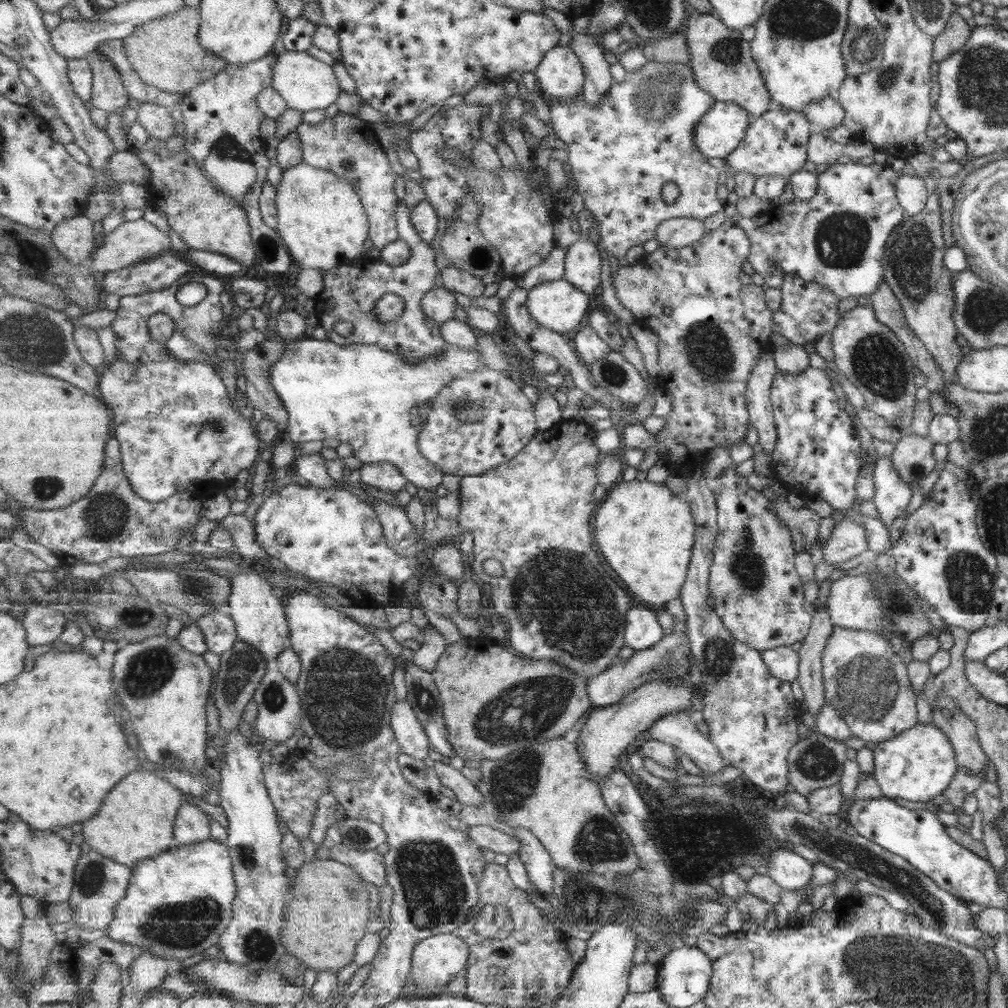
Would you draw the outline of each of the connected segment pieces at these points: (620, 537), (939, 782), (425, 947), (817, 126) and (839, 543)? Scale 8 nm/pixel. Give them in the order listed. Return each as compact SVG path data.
M636 478L628 482L623 481L605 494L603 504L594 515L593 527L599 548L605 554L607 562L611 562L617 574L625 580L633 598L660 613L661 610L666 610L671 600L681 597L693 557L697 532L691 503L686 501L684 495L675 494L665 483L655 483L647 478L643 481Z
M931 722L917 724L888 740L875 743L872 748L873 771L883 797L903 798L911 802L927 802L941 794L957 771L954 752L949 740Z
M435 934L415 948L413 983L426 992L437 992L465 969L469 960L470 946L459 934Z
M834 94L809 101L802 112L812 128L818 132L842 125L842 119L844 118L844 111Z
M843 518L834 526L821 548L821 553L824 560L835 567L838 562L853 558L867 549L867 537L863 525L859 521Z

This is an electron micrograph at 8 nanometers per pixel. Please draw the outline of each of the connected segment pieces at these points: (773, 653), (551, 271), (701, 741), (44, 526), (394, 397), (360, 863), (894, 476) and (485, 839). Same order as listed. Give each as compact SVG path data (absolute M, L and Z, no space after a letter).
M778 646L761 652L762 662L768 672L779 680L793 682L798 674L798 655L789 646Z
M556 247L554 252L541 265L535 266L525 274L516 277L519 287L533 289L543 282L564 278L568 249Z
M673 711L656 720L648 729L652 739L680 749L701 770L704 776L719 772L727 762L719 756L717 748L699 733L695 716L687 711Z
M114 434L106 450L104 471L87 497L52 511L21 506L17 510L18 526L24 528L32 540L49 548L65 565L88 562L101 566L113 556L155 556L177 550L181 538L199 526L204 516L204 499L189 491L156 503L141 498L125 474L122 449Z
M329 338L301 339L287 341L287 353L275 362L269 373L271 383L290 415L287 430L289 441L302 443L338 438L352 446L353 455L362 463L391 462L415 487L433 490L443 482L444 472L421 453L420 431L411 424L411 415L417 405L425 402L431 404L455 378L486 368L481 356L479 344L465 349L448 343L443 355L435 355L421 363L409 363L401 355L376 344L341 345Z
M345 843L329 848L327 857L349 865L364 881L369 881L377 888L388 884L385 854L380 854L376 849L366 851L351 849Z
M877 457L874 460L872 480L874 482L873 506L878 512L879 520L889 527L894 518L905 518L909 512L905 512L909 498L911 498L911 486L901 480L899 473L895 471L891 457Z
M489 825L471 826L468 828L468 834L482 850L489 848L496 853L509 856L521 850L521 841L515 834L509 836Z

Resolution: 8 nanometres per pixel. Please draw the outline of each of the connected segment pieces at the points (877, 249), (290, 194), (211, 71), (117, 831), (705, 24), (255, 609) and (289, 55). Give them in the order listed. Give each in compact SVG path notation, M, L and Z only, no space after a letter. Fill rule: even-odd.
M838 162L816 176L815 195L807 200L794 197L789 204L783 202L777 208L769 208L760 215L739 217L737 225L750 239L751 268L771 288L780 288L781 273L794 274L802 281L815 282L833 291L835 296L847 298L870 295L882 280L883 252L887 237L895 226L906 216L897 203L895 182L899 174L887 164L867 164Z
M302 162L282 172L282 179L277 188L279 218L277 231L283 237L294 263L303 268L327 272L343 263L349 264L366 257L363 242L370 238L370 219L362 198L343 176Z
M185 5L181 10L137 26L131 36L123 39L129 61L143 81L170 93L186 94L225 68L226 60L199 43L199 26L201 11Z
M151 769L137 770L135 774L123 778L115 790L107 796L99 814L87 820L82 834L86 848L97 851L105 857L115 859L132 869L175 846L175 820L186 795L169 779L151 772Z
M694 13L688 20L685 35L691 51L689 65L695 71L699 87L711 94L713 99L737 103L739 107L747 110L750 117L755 118L774 106L765 89L758 63L750 52L750 41L744 40L740 31L723 25L717 15Z
M252 562L255 572L242 569L232 579L233 593L228 603L228 612L236 623L238 639L253 645L268 662L270 669L275 668L275 659L285 651L285 647L291 646L290 620L284 607L284 598L276 596L273 586L261 576L264 567Z
M283 50L274 69L272 86L285 98L291 109L302 113L310 110L325 111L325 108L333 106L341 96L341 84L339 84L339 78L335 76L333 66L321 62L309 52Z

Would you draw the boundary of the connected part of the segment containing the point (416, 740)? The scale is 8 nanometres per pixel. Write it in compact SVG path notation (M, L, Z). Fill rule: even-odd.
M399 700L391 712L391 727L402 752L429 762L429 750L432 750L430 739L419 722L418 715L411 703Z

